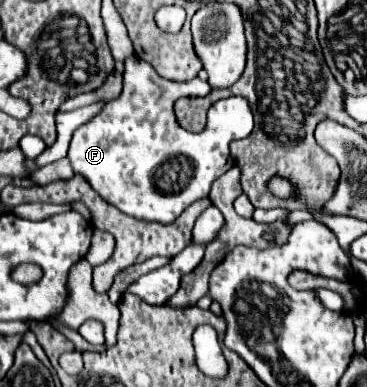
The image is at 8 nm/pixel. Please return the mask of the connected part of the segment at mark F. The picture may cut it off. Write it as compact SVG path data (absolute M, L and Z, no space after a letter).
M130 56L124 60L124 88L122 94L104 104L104 108L86 124L82 124L78 130L74 130L68 150L68 160L72 164L72 170L88 180L88 184L110 204L114 204L118 210L122 210L128 216L134 216L138 220L146 222L160 222L168 224L174 222L192 202L208 196L212 182L222 176L226 170L234 166L234 160L230 158L228 146L236 138L246 138L252 128L252 112L248 108L248 102L242 98L240 102L240 124L214 128L214 130L202 130L200 134L188 132L178 126L174 118L174 102L180 96L204 96L210 92L208 82L200 78L192 78L188 82L172 82L162 78L148 62L144 62L138 56Z

